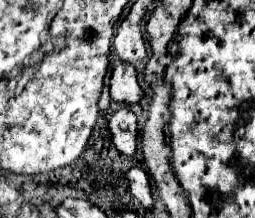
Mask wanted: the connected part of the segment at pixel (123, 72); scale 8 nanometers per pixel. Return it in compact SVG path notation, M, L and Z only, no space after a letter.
M127 62L117 64L111 76L111 98L123 104L139 104L143 96L145 92L137 82L135 66Z

